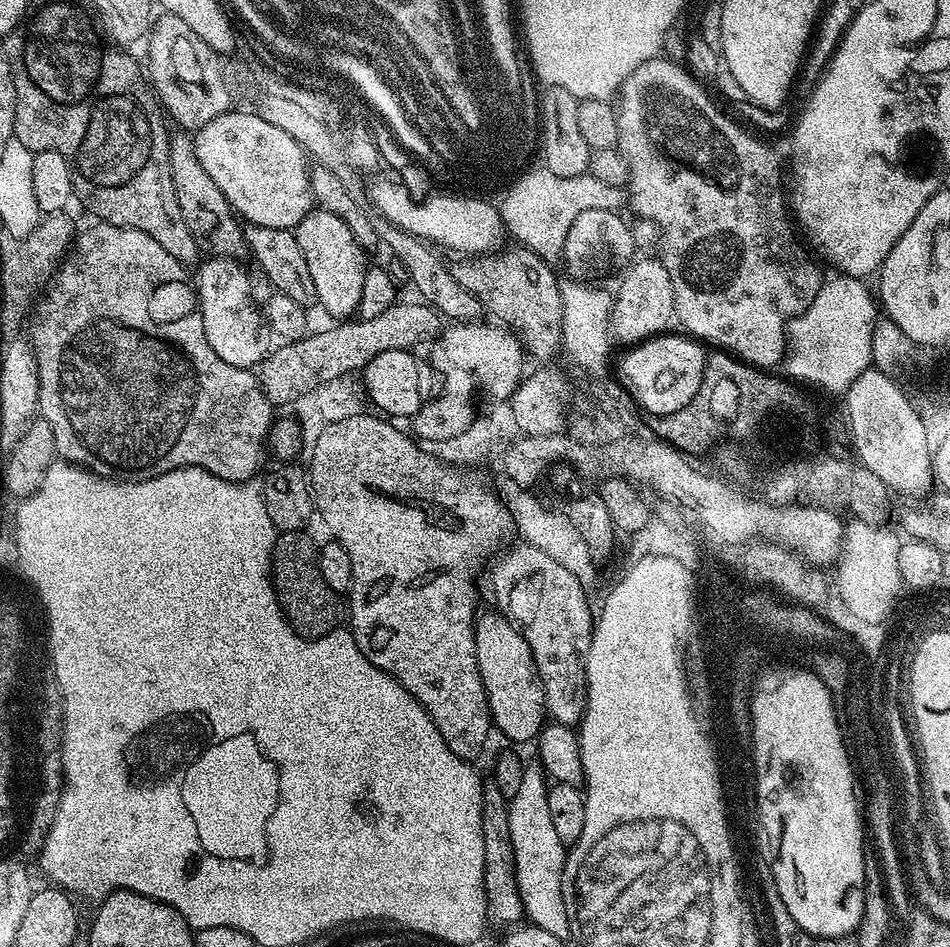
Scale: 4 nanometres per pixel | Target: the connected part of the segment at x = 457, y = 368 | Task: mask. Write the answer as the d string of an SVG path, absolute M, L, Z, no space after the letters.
M483 322L455 323L445 327L435 341L432 352L433 364L449 377L452 384L465 378L470 372L479 372L478 380L486 383L487 392L495 401L509 399L520 382L518 373L521 372L524 347L521 339L507 327L497 324L482 324Z

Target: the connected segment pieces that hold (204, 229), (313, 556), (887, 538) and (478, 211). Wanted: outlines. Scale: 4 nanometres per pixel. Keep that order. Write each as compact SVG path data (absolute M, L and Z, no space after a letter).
M173 131L169 138L169 154L174 194L177 195L182 217L185 218L186 226L189 227L189 232L195 238L197 245L201 249L204 247L212 256L240 258L240 255L245 255L244 229L241 221L234 213L232 205L222 194L222 190L218 190L214 178L206 174L196 153L195 139L187 131Z
M307 531L280 532L272 547L272 589L280 603L280 609L284 611L284 617L288 619L288 625L296 631L296 635L304 640L323 640L326 634L337 631L340 624L340 600L341 593L330 590L326 578L322 578L320 569L320 549L317 541L312 541L307 536Z
M858 519L851 523L846 528L846 547L838 564L840 585L854 612L864 620L880 620L881 611L887 611L892 602L894 587L902 582L896 561L901 541L896 540L894 533L887 532L887 527L879 524L867 524L865 520Z
M380 180L372 188L371 207L381 212L393 228L400 228L412 236L432 236L432 240L440 240L437 249L449 249L452 252L460 252L464 258L479 258L485 254L495 254L505 247L506 229L504 217L495 206L483 207L482 202L460 204L460 200L452 200L448 208L432 206L433 216L427 216L425 212L416 212L416 202L408 198L408 192L399 188L392 180Z

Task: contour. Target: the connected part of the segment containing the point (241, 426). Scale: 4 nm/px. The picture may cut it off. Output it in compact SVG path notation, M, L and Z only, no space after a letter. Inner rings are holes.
M93 223L93 228L82 231L75 237L74 247L70 255L59 265L54 279L47 285L46 291L39 297L30 316L32 336L30 343L36 355L38 366L38 382L40 383L39 415L50 422L50 430L54 430L54 442L61 461L78 464L95 472L97 476L131 482L133 480L149 480L179 468L205 468L223 480L248 482L260 468L266 457L266 441L268 432L273 426L273 401L260 389L260 382L255 371L230 366L230 362L222 362L218 354L214 354L214 346L206 340L206 326L202 322L202 314L198 307L198 292L188 281L188 272L180 265L175 251L163 248L150 238L148 233L140 229L128 229L106 223Z

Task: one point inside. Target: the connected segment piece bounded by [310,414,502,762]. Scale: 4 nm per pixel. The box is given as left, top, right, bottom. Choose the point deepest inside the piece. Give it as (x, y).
(416, 529)

